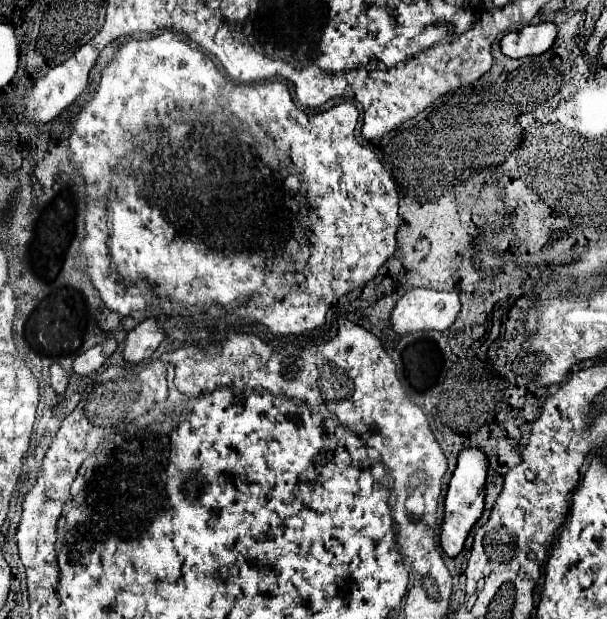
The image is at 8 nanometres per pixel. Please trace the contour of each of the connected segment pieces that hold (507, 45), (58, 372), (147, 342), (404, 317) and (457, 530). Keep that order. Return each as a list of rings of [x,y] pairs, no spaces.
[[[552,22],[526,26],[520,32],[510,32],[502,38],[502,54],[508,58],[524,58],[544,54],[556,38],[556,26]]]
[[[54,364],[54,366],[50,366],[50,376],[52,376],[52,388],[58,394],[62,394],[66,390],[66,386],[68,386],[68,370],[64,366]]]
[[[156,318],[142,320],[126,338],[124,358],[128,362],[142,362],[152,356],[152,352],[160,346],[164,340],[164,330],[158,326]]]
[[[414,288],[398,300],[392,312],[392,326],[398,334],[414,330],[446,330],[454,324],[458,312],[460,298],[456,292]]]
[[[464,448],[458,456],[458,466],[454,470],[454,476],[450,480],[446,500],[444,500],[444,524],[440,542],[448,556],[458,556],[464,548],[466,536],[472,530],[472,526],[480,520],[484,512],[484,484],[486,484],[486,472],[488,472],[488,458],[480,448]]]

